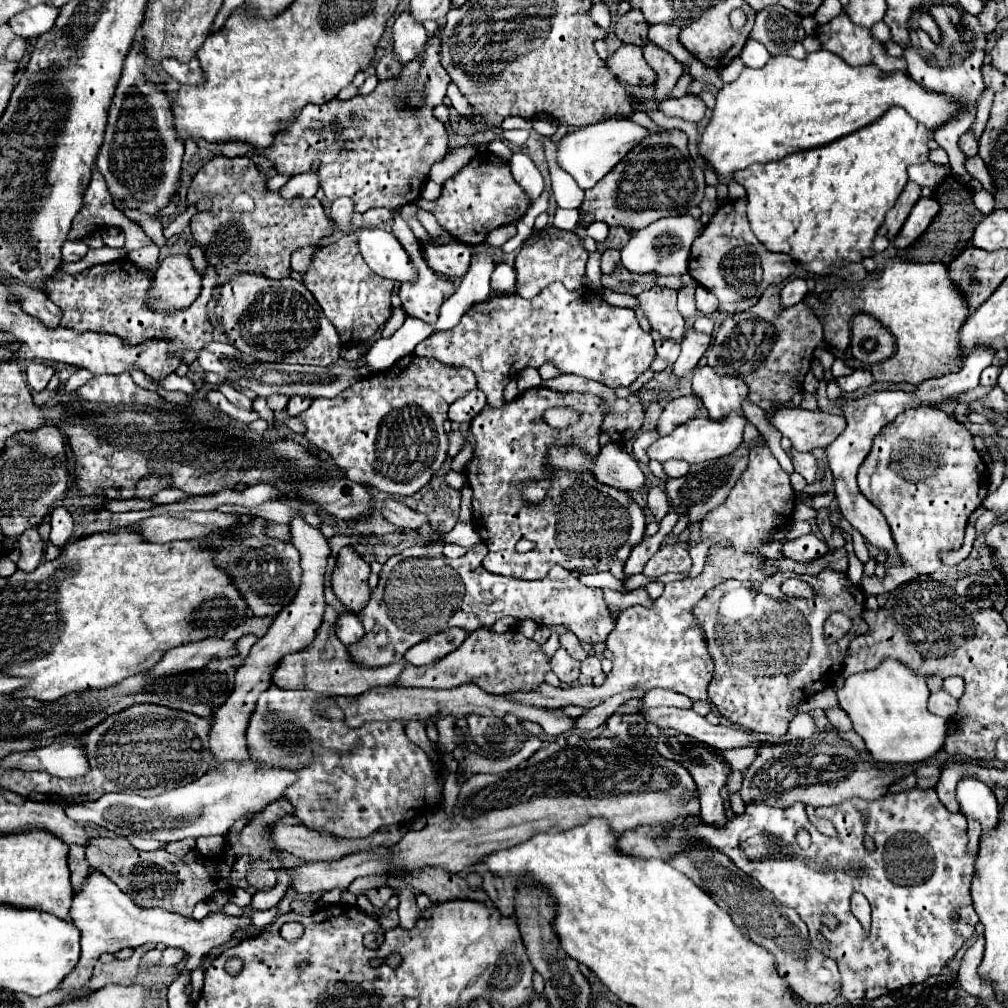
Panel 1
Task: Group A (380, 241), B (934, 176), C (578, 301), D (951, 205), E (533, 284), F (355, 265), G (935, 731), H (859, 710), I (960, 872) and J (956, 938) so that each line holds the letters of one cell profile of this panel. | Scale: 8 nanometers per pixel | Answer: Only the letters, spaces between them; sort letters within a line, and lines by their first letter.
A
B
C
D
E
F
G H
I J

